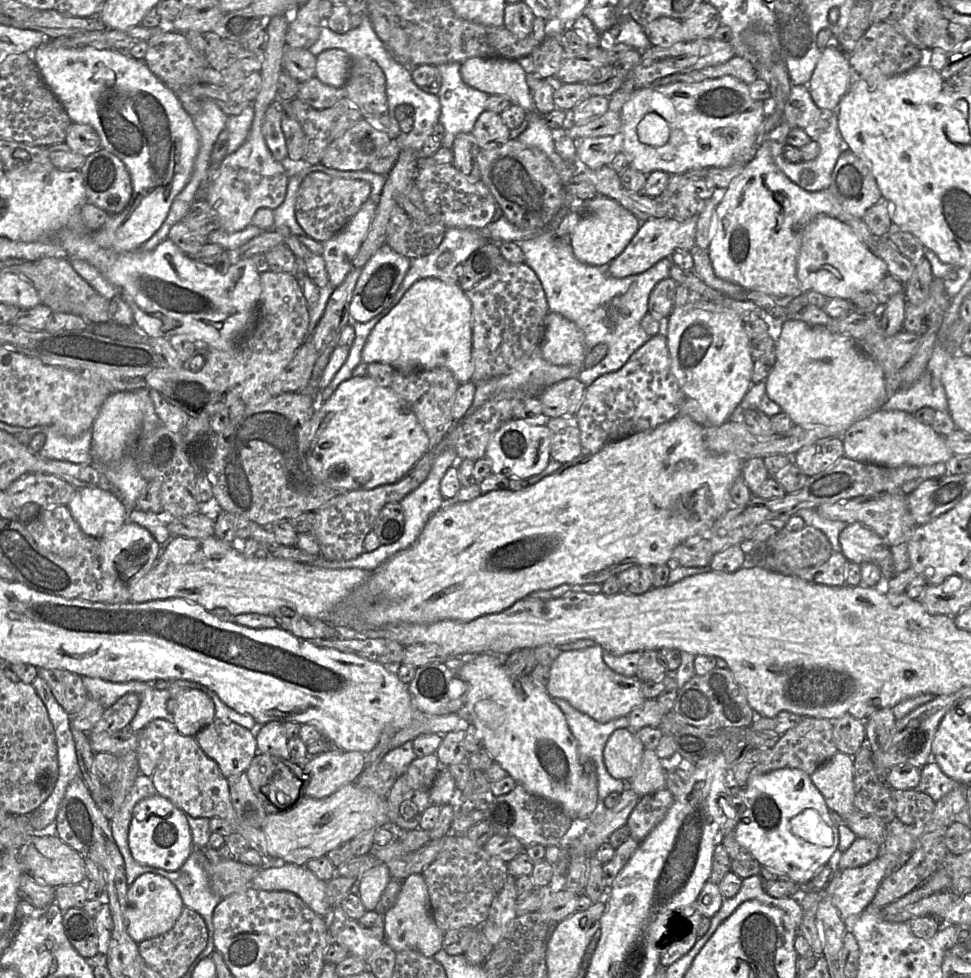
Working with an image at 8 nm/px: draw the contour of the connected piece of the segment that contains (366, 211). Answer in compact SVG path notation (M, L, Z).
M368 199L349 223L333 238L322 243L328 282L337 288L351 270L353 260L371 226L376 203Z

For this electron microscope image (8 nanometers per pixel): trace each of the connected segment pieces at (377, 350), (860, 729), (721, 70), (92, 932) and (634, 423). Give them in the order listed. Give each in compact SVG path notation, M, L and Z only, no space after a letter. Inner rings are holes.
M435 278L422 279L408 289L400 302L369 333L361 361L366 364L385 363L403 374L446 367L462 385L470 381L473 374L472 326L472 304L458 284L448 284Z
M849 714L834 719L833 736L838 751L853 756L865 741L865 721Z
M734 55L726 62L694 70L691 78L692 82L701 82L725 75L733 76L747 85L757 79L754 66L748 60L738 55Z
M70 908L63 913L65 934L73 948L85 959L98 953L98 935L95 919L83 908Z
M656 334L636 350L619 370L600 376L586 387L575 414L583 454L594 454L611 442L672 420L680 414L685 399L690 398L681 390L671 371L667 339Z

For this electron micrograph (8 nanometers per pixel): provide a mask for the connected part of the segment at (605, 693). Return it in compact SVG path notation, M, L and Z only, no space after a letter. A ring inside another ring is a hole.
M595 644L582 650L562 651L550 666L549 681L545 686L550 697L568 701L600 723L627 716L646 700L641 689L642 681L613 671L603 661L603 650Z

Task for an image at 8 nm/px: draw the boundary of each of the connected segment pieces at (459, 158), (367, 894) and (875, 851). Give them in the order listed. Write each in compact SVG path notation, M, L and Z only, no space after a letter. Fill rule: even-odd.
M472 133L458 134L453 142L453 165L471 182L481 180L477 155L480 147Z
M384 863L373 867L359 878L359 898L367 911L375 911L390 879L388 867Z
M857 837L848 850L835 852L832 862L834 868L842 871L848 868L856 868L868 864L878 857L882 847L867 838Z

